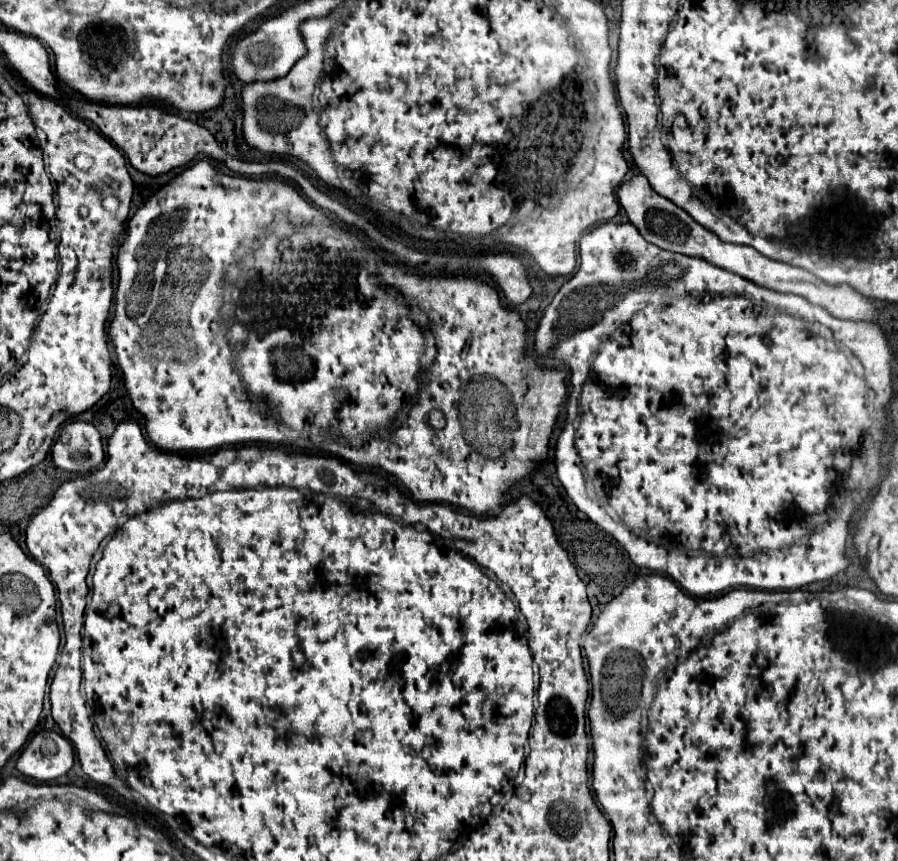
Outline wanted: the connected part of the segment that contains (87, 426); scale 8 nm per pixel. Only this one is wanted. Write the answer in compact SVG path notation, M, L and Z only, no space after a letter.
M68 422L52 446L52 460L58 468L76 474L90 474L104 462L100 432L90 422Z

